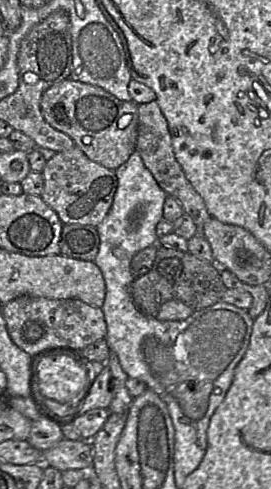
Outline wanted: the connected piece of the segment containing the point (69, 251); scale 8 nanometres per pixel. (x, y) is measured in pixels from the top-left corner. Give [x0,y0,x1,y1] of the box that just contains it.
[60,224,100,262]

